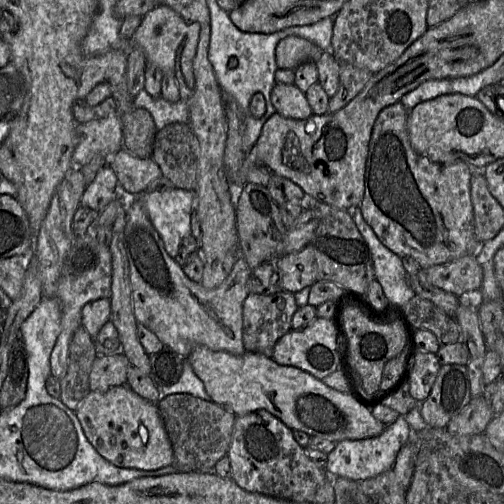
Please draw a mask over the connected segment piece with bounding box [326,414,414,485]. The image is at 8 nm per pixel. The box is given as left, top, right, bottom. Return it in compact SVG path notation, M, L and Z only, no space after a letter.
M400 414L393 423L386 425L384 431L378 436L337 442L334 450L328 454L326 466L328 478L333 478L333 485L337 477L359 481L375 477L391 469L398 452L406 444L411 433L414 432L405 416L406 414Z

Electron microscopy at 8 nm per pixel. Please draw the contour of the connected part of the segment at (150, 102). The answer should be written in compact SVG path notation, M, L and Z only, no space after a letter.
M143 89L135 97L134 105L137 108L147 110L151 114L157 131L175 122L190 124L189 108L182 99L177 102L169 102L162 96L152 97Z

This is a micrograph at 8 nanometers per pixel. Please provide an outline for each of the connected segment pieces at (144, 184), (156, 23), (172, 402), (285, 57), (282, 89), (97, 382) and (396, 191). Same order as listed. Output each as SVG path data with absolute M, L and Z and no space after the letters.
M121 149L108 160L117 176L119 189L127 197L145 193L155 180L163 177L162 171L152 158L140 159Z
M158 5L142 17L131 42L143 50L146 63L158 66L163 74L175 74L176 52L187 29L187 23L177 12Z
M188 393L163 396L157 403L172 442L175 462L183 471L214 471L215 464L230 448L237 416L229 409Z
M288 36L276 47L276 64L278 69L295 70L301 64L312 61L316 63L323 54L317 45L298 36Z
M276 84L271 91L271 102L276 112L286 118L304 120L313 115L306 94L295 85Z
M119 350L111 355L97 356L89 375L90 391L103 391L126 385L131 366L127 356Z
M401 103L384 108L375 120L369 142L364 179L364 195L359 204L364 220L380 242L399 257L412 257L421 269L476 254L480 242L475 236L471 201L472 167L465 162L443 164L417 153L411 146L407 118L409 110Z

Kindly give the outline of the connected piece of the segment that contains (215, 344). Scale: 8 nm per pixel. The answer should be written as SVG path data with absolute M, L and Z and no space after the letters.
M140 198L129 200L126 206L124 246L130 268L132 306L136 320L152 331L164 346L187 358L194 347L203 345L214 351L226 351L234 355L246 352L243 344L243 304L250 294L248 280L251 270L243 256L239 256L231 273L214 289L206 289L202 283L190 280L183 268L165 250L164 243L152 225Z

